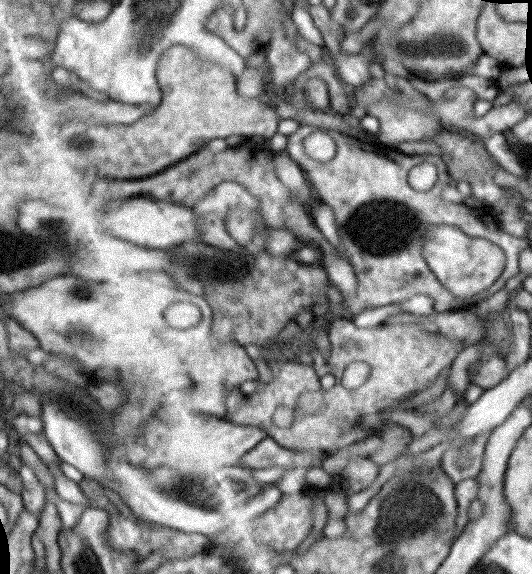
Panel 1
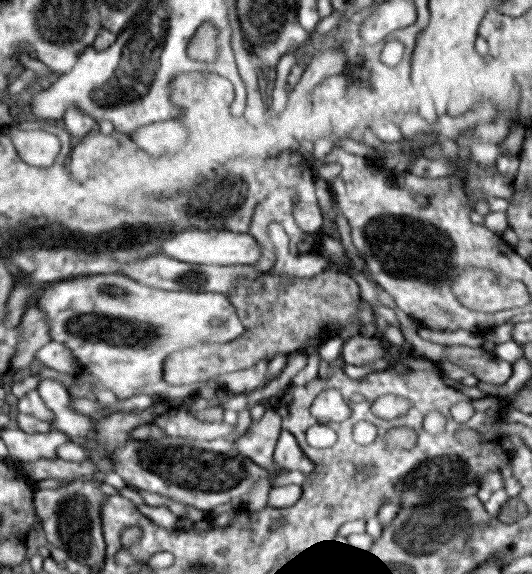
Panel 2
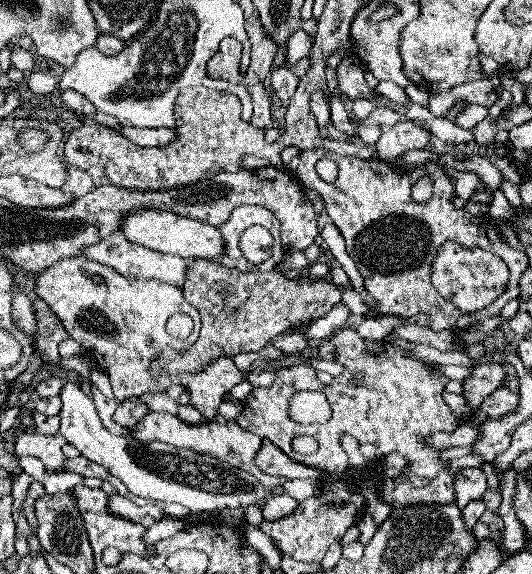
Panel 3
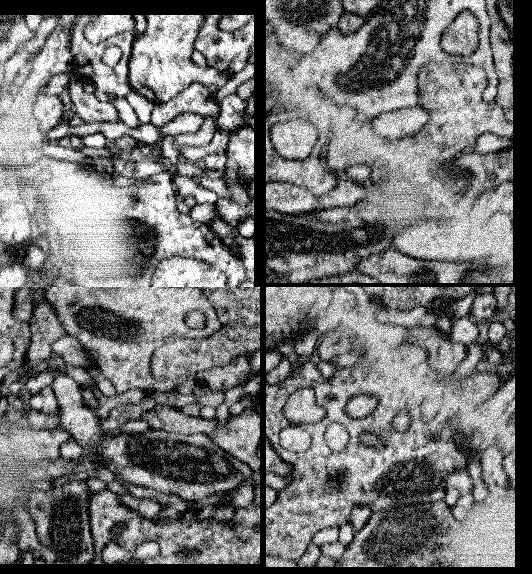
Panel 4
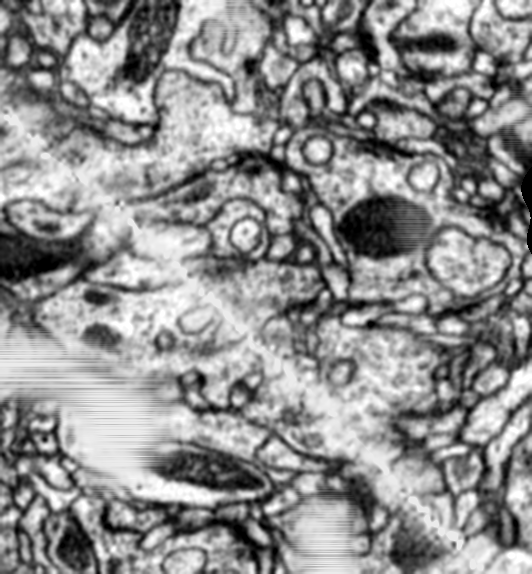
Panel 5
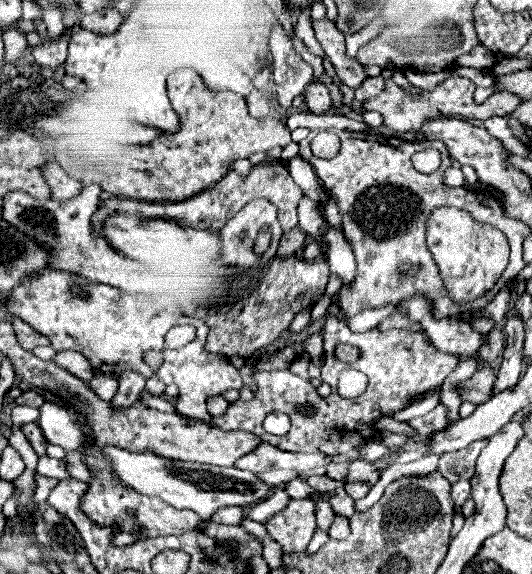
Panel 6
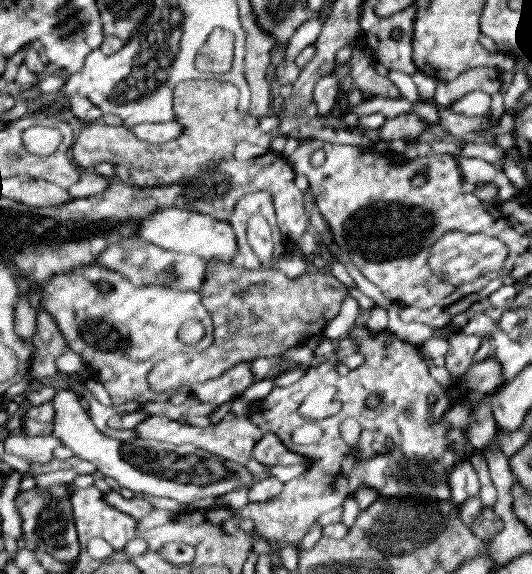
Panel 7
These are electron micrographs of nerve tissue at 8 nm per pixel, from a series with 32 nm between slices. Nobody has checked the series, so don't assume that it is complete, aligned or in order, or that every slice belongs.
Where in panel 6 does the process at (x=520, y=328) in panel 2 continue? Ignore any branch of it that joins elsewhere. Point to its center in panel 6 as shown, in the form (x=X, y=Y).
(x=526, y=307)

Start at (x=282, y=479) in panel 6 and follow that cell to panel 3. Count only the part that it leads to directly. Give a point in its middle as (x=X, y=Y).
(x=230, y=444)

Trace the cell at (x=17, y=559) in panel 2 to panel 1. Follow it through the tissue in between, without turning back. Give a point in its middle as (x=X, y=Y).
(x=20, y=560)

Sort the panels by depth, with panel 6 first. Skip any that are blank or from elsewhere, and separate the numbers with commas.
6, 1, 5, 3, 7, 4, 2

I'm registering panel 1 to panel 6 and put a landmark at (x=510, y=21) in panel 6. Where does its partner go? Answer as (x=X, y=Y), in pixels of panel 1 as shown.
(x=516, y=32)

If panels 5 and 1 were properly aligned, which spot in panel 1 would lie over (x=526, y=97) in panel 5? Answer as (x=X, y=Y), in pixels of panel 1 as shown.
(x=529, y=99)

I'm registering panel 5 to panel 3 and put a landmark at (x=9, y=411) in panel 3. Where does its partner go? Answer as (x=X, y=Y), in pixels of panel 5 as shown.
(x=6, y=429)

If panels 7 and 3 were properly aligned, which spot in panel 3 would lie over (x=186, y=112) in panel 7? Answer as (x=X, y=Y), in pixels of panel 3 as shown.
(x=191, y=119)

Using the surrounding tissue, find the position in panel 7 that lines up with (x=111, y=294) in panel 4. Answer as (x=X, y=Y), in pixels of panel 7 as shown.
(x=113, y=301)

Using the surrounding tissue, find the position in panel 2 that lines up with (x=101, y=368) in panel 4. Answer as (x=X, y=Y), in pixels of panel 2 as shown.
(x=94, y=373)

